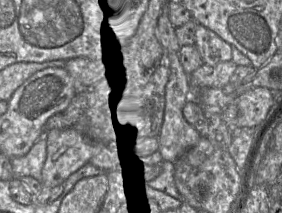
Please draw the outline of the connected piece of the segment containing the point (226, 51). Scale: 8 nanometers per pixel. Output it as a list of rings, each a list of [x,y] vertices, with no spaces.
[[[201,24],[196,27],[195,46],[204,64],[215,66],[232,60],[232,46]]]

